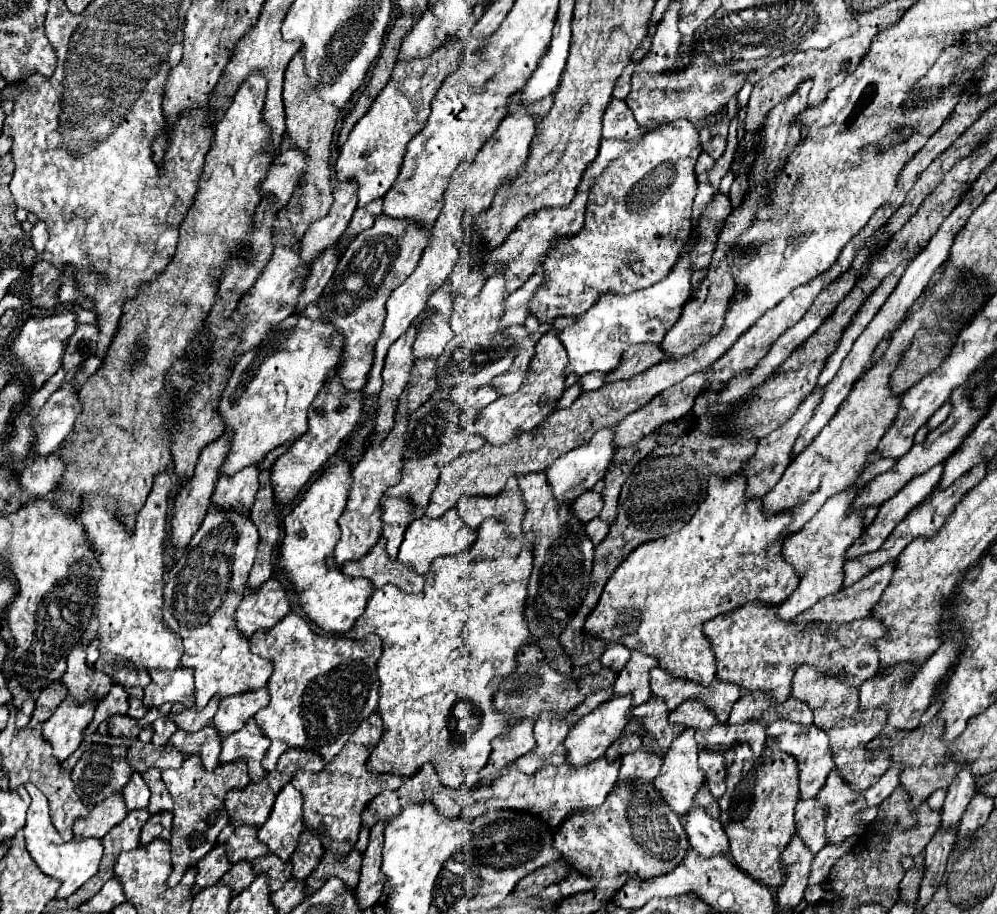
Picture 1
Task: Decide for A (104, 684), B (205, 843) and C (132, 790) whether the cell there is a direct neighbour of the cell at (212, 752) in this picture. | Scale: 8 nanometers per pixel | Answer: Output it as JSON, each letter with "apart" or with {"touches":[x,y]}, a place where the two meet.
{"A":"apart","B":{"touches":[201,763]},"C":"apart"}

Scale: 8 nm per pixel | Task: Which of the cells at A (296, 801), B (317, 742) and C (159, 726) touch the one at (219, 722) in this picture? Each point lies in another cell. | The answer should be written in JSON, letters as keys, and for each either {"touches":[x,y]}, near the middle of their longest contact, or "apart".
{"A":"apart","B":{"touches":[267,702]},"C":"apart"}

